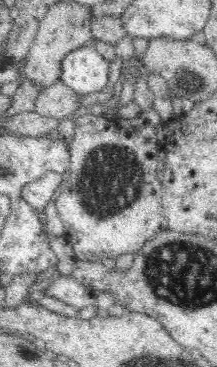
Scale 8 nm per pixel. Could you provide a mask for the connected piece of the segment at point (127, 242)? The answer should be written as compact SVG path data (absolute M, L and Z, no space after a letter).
M86 111L74 117L74 139L69 144L70 177L56 200L56 209L64 225L63 235L72 244L75 261L101 261L102 258L117 258L121 254L137 253L143 244L155 234L167 228L167 220L161 208L161 182L155 176L157 166L157 133L159 115L143 111L135 120L119 122L121 130L113 130L113 119L95 116Z

